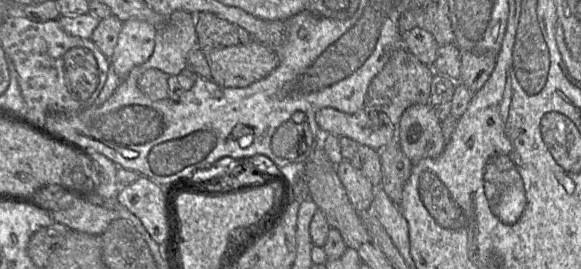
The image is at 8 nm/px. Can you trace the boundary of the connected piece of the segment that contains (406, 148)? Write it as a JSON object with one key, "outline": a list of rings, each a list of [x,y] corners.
{"outline":[[[415,104],[402,114],[396,130],[396,142],[412,161],[438,157],[445,148],[445,140],[434,107]]]}

